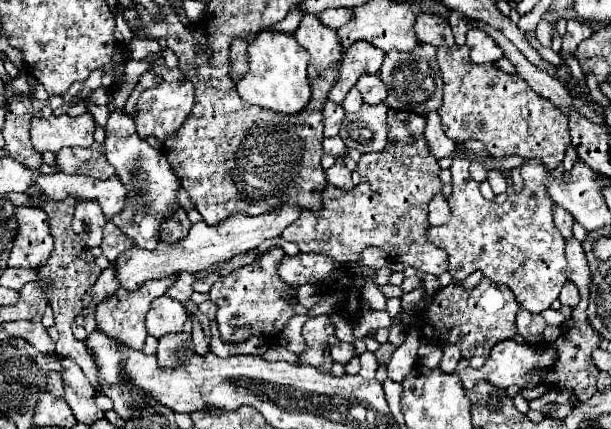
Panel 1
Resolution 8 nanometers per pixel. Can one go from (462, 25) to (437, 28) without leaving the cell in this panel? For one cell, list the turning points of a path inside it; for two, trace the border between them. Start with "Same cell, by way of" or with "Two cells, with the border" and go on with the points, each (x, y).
Two cells, with the border (447, 21), (450, 23), (452, 34), (455, 38), (455, 45)

